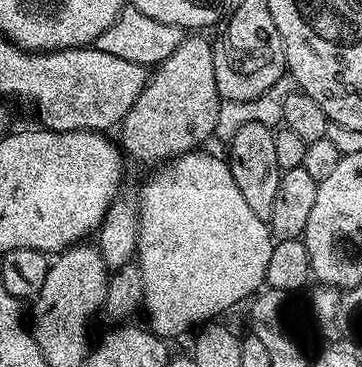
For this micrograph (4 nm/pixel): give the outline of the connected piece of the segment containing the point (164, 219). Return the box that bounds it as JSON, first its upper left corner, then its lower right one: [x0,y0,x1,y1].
[136,149,274,341]

